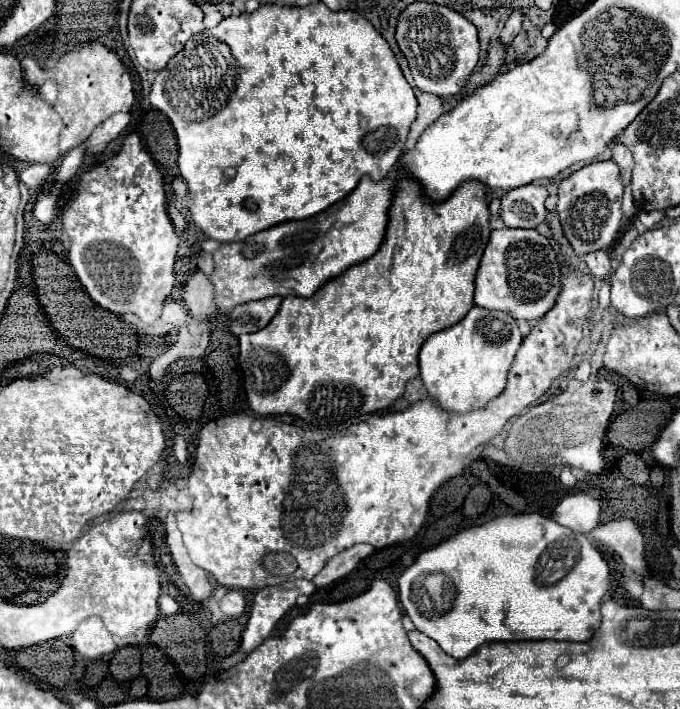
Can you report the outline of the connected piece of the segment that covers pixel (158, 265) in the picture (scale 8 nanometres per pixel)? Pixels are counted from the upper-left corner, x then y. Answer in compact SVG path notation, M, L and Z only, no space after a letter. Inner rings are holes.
M131 132L125 137L123 147L115 157L81 175L77 193L65 209L61 223L71 241L69 263L75 271L75 277L81 281L95 303L113 313L135 313L143 323L153 323L161 317L163 301L165 297L169 297L175 285L173 267L179 239L167 215L167 193L163 175L147 153L138 133ZM159 201L161 207L165 205L165 209L155 209L155 203Z

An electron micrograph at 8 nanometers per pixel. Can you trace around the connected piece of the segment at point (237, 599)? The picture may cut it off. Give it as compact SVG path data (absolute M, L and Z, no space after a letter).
M227 591L227 595L221 599L219 605L221 605L221 611L231 617L239 617L245 609L245 601L243 601L241 591Z

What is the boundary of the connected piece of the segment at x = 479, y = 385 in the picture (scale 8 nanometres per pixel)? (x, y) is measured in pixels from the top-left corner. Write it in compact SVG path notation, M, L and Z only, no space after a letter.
M473 307L463 321L431 335L419 351L421 381L433 399L447 413L469 413L483 409L491 399L503 393L507 373L521 347L521 333L513 317L503 311Z

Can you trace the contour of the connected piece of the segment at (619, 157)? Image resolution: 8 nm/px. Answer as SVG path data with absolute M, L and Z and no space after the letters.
M613 141L613 161L617 161L617 165L621 167L623 173L623 183L631 181L631 171L633 171L633 153L619 141Z

